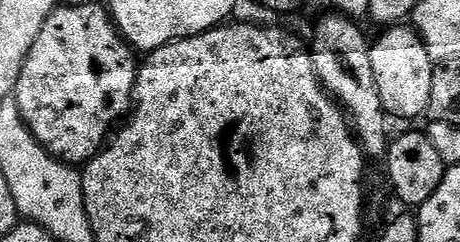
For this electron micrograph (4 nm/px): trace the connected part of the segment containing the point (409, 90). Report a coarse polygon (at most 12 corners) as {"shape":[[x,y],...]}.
{"shape":[[414,28],[374,38],[388,118],[424,116],[436,62]]}

